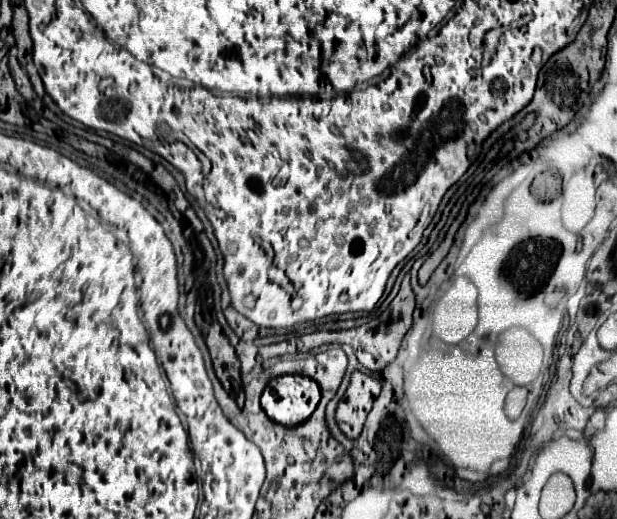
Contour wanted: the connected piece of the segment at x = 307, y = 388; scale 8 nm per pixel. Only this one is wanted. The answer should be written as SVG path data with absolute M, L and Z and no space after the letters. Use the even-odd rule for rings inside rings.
M281 375L261 395L261 407L269 419L293 427L309 419L321 399L319 385L303 375Z

